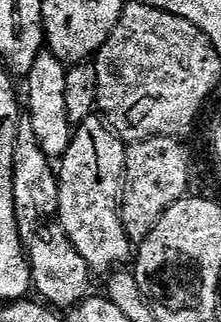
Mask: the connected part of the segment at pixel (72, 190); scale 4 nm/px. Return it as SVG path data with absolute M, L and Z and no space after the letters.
M92 114L74 129L70 148L59 162L57 222L65 230L65 234L69 236L79 254L83 256L90 271L94 273L108 273L115 267L122 265L119 263L125 261L128 263L133 254L133 242L125 234L124 224L120 218L126 157L126 143L115 135L100 115Z

